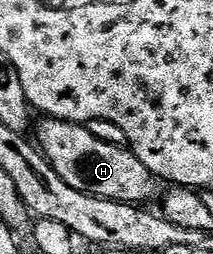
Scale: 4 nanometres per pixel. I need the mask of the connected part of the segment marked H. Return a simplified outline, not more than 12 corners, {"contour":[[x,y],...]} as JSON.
{"contour":[[46,117],[36,144],[68,187],[150,203],[158,178],[85,124]]}

